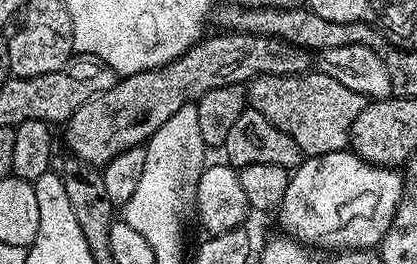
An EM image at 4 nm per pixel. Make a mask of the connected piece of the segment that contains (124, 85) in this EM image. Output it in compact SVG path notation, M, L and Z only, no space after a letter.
M234 33L221 34L211 39L208 37L200 41L198 46L194 46L189 54L183 55L169 66L163 66L160 70L146 70L120 77L113 84L113 88L109 88L109 92L101 92L93 96L93 100L81 104L81 108L77 108L77 112L73 112L73 116L65 124L70 153L81 162L102 168L109 160L113 160L113 156L121 156L121 152L147 143L153 132L157 132L157 128L161 128L161 124L165 124L169 116L178 112L187 99L197 100L205 92L218 86L250 83L252 78L257 78L261 74L301 74L312 65L312 55L299 46L294 46L292 42L284 42L281 38L273 38L266 34Z

